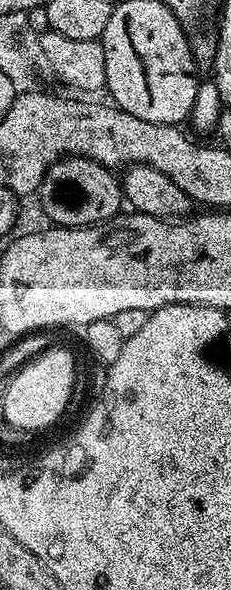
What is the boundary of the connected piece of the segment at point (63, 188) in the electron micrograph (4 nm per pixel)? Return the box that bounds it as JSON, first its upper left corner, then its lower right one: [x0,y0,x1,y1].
[37,156,125,228]

